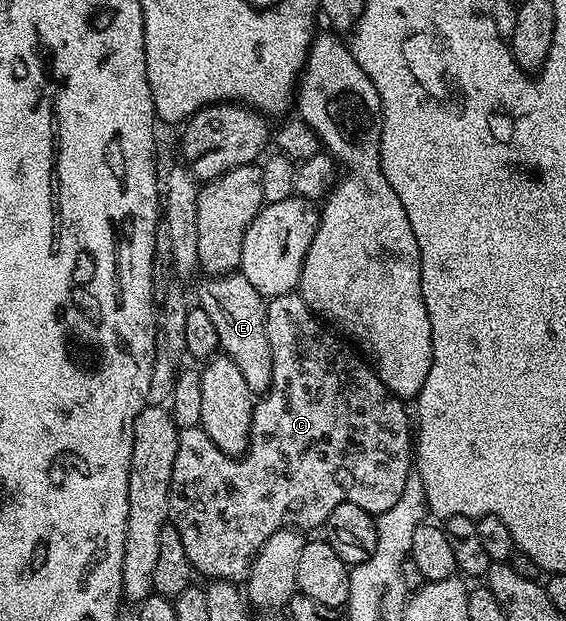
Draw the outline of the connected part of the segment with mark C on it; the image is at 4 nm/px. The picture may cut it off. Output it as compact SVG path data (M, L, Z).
M299 293L271 296L267 300L267 305L266 337L272 346L272 383L268 387L267 394L257 398L252 408L252 432L248 438L248 450L244 452L242 457L222 453L222 449L218 449L218 445L214 445L214 441L210 441L210 437L201 426L183 428L178 437L178 457L174 457L174 473L170 477L168 517L171 526L178 529L178 537L182 537L182 545L186 549L186 557L190 557L193 572L197 576L205 575L205 580L208 581L213 579L243 580L252 567L258 549L262 549L266 537L279 531L285 524L296 525L299 519L301 528L323 528L328 522L330 513L334 513L334 509L339 503L353 503L377 517L397 504L402 489L406 486L407 475L414 468L414 435L410 430L410 411L409 408L408 411L404 408L407 406L401 399L388 392L386 385L382 385L382 381L376 376L375 371L359 354L356 354L357 356L351 355L335 339L337 336L309 309Z

